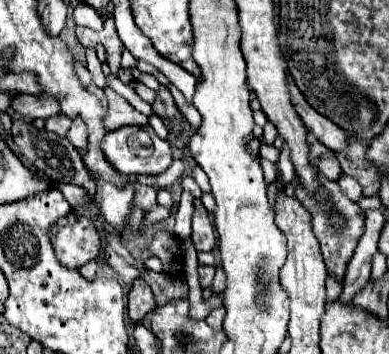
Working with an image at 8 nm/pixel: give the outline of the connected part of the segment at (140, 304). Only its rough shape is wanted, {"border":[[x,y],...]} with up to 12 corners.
{"border":[[135,278],[129,290],[127,312],[133,322],[155,308],[151,286]]}

